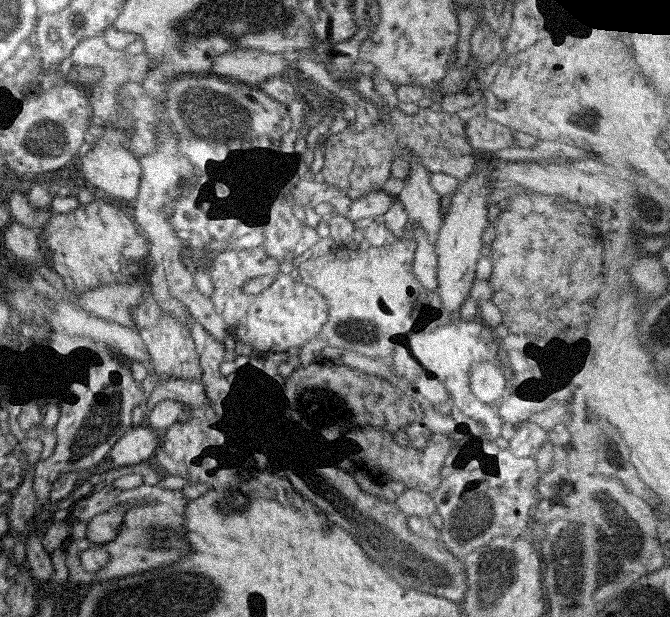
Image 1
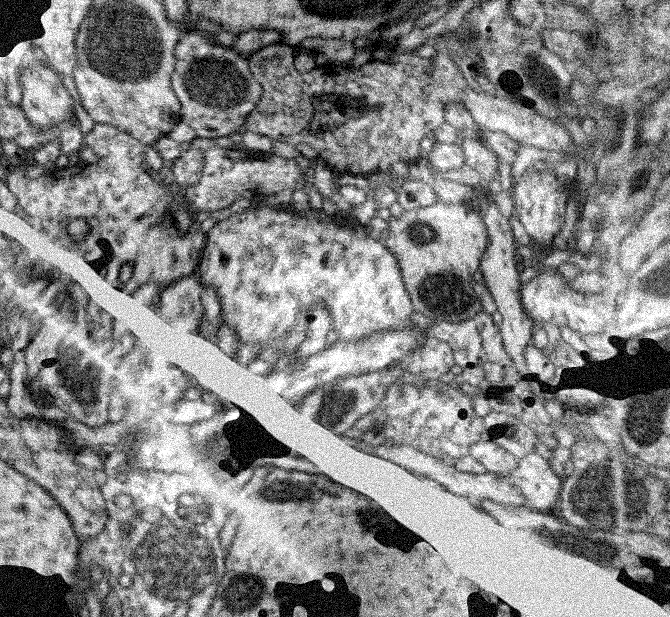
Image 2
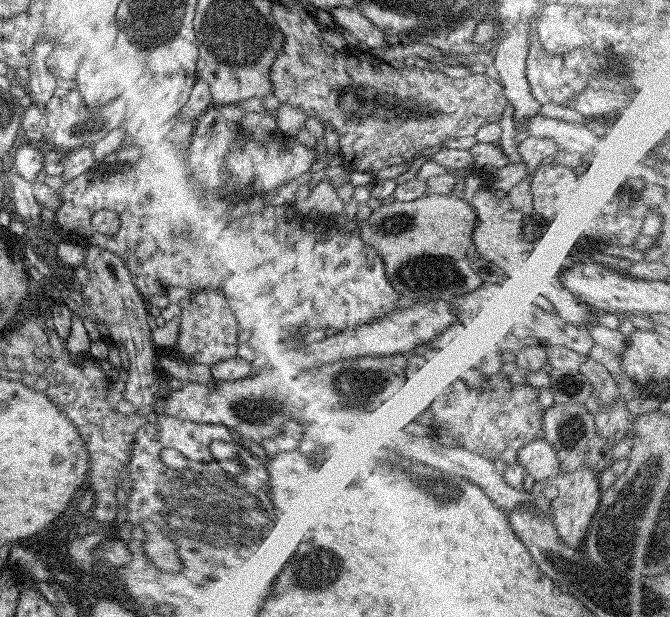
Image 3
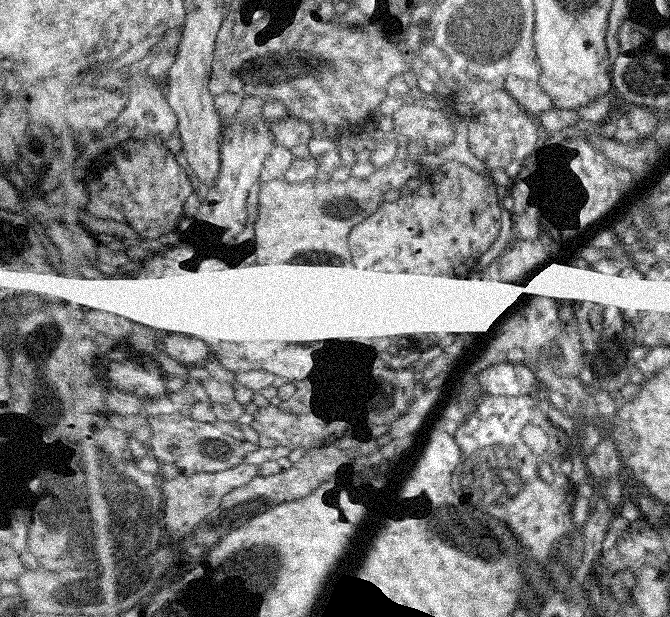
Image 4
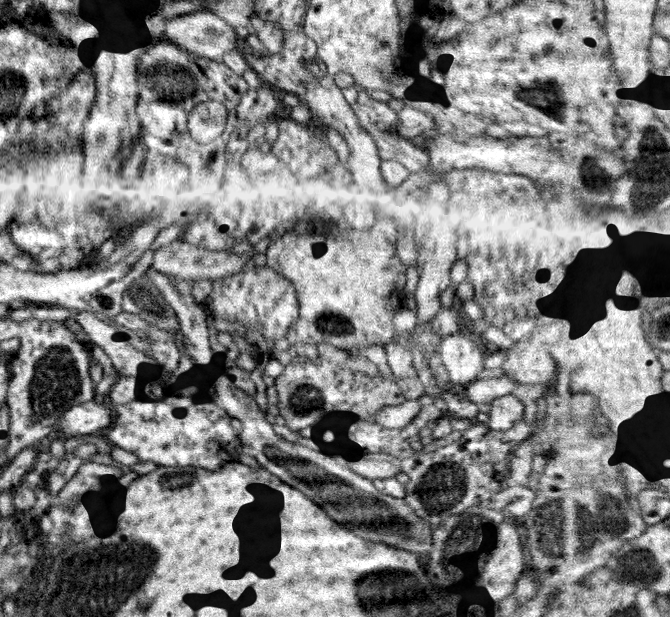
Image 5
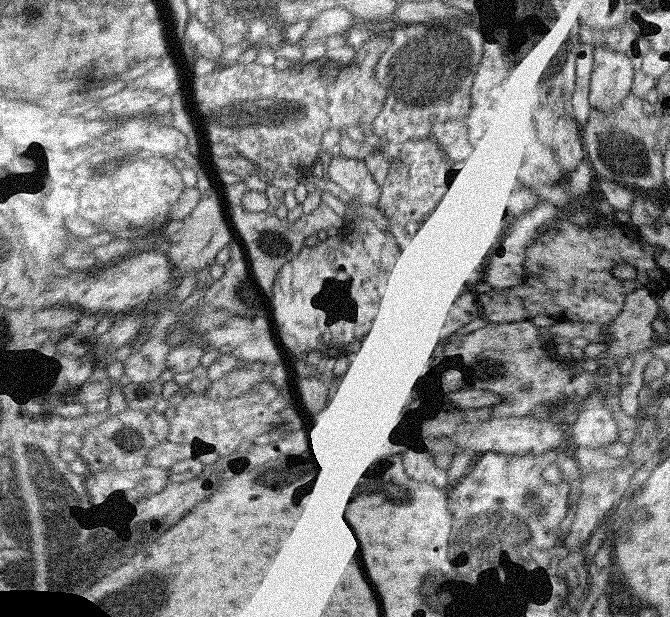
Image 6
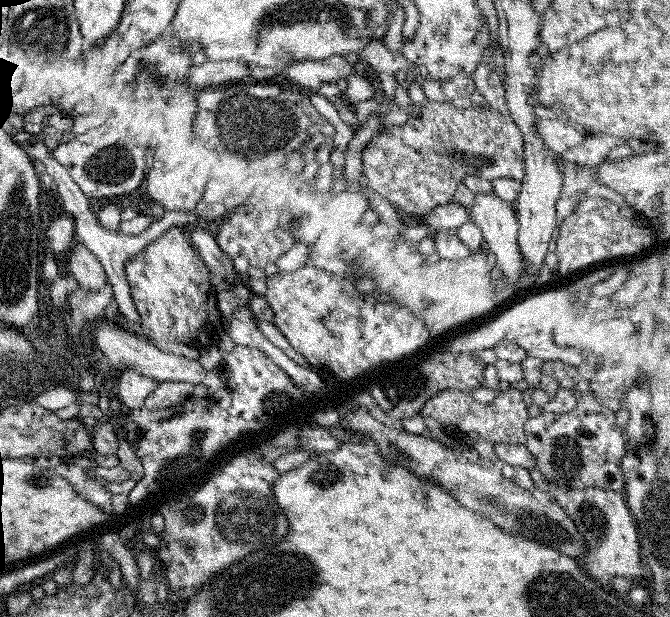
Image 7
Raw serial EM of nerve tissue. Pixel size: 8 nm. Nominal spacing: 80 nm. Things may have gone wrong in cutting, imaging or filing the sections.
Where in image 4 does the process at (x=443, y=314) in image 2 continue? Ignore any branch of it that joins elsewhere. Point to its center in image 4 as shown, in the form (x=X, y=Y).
(x=301, y=231)

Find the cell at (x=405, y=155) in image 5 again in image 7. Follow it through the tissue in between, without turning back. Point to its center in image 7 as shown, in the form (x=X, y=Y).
(x=414, y=167)

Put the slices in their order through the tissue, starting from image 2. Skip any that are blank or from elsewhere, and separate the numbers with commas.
2, 3, 6, 4, 7, 1, 5

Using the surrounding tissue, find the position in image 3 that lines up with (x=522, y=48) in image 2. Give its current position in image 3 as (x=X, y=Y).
(x=550, y=62)

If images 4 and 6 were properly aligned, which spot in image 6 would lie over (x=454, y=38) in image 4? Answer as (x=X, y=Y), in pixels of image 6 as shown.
(x=388, y=80)

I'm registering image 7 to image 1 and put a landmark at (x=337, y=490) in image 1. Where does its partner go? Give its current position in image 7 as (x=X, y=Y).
(x=424, y=457)

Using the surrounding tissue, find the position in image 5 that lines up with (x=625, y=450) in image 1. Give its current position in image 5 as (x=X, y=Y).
(x=609, y=420)

